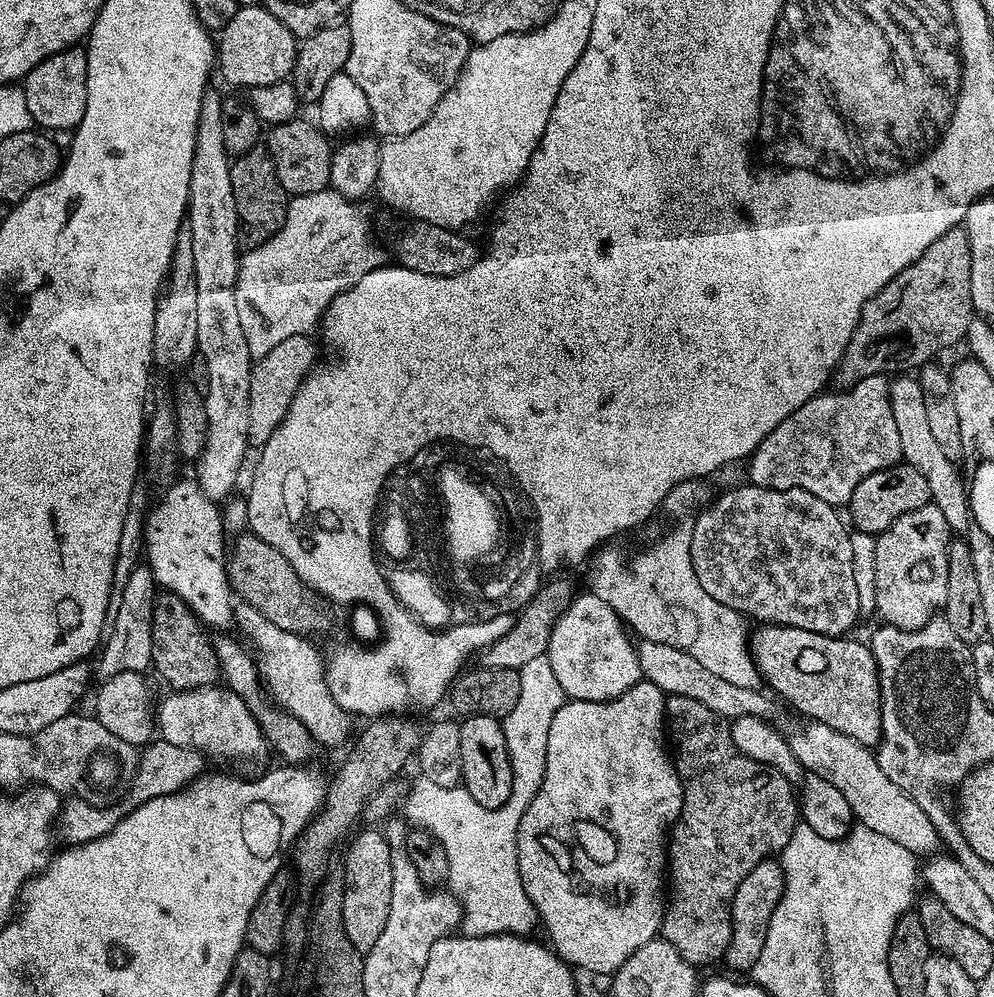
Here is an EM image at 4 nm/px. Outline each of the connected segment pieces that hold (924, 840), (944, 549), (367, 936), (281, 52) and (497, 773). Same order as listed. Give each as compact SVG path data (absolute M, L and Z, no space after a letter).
M808 722L805 725L787 737L794 756L811 775L826 778L830 786L838 786L838 790L842 790L842 798L850 802L853 817L863 827L898 842L898 846L906 846L906 850L915 852L920 858L939 849L936 847L942 844L942 837L931 815L920 809L919 799L894 786L894 782L882 774L882 766L878 766L873 749L865 748L838 730L830 730L830 726L825 724Z
M929 502L918 510L910 510L895 520L885 532L876 536L874 550L874 586L876 587L876 612L885 624L892 624L902 630L916 632L930 622L943 609L946 602L947 556L950 543L950 529L946 514Z
M370 828L358 836L353 835L347 845L348 854L344 858L344 901L342 902L342 922L346 926L346 938L354 942L361 954L372 949L374 942L386 930L386 918L390 918L390 886L394 883L394 873L390 871L392 851L388 837L383 831Z
M245 3L226 22L226 26L218 32L218 76L221 76L228 84L236 88L247 90L258 86L270 86L274 82L282 82L291 77L296 65L296 53L298 51L298 37L263 3Z
M465 716L459 726L462 730L462 787L478 806L502 808L512 793L512 767L503 723L495 716Z

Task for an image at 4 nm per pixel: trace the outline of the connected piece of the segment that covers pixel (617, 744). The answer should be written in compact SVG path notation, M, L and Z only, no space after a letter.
M646 679L639 680L634 686L630 686L630 690L626 690L620 696L616 696L612 700L574 700L569 699L558 711L554 714L554 718L550 722L550 734L546 738L546 774L542 778L542 786L538 790L538 794L534 794L534 798L530 802L530 806L526 806L526 814L522 814L522 822L518 822L518 834L516 835L516 853L518 854L518 874L522 878L522 886L526 890L526 894L530 898L530 902L534 906L539 923L544 924L544 928L548 931L546 937L547 943L550 945L553 952L560 959L576 970L581 968L584 972L597 972L598 975L604 978L611 977L613 972L617 972L624 962L636 950L638 946L646 946L646 942L657 939L660 932L660 923L664 921L664 909L666 907L666 865L668 863L668 842L673 824L676 823L678 814L682 810L682 798L684 791L682 790L682 782L676 773L676 765L673 757L670 755L669 749L666 747L666 693L658 686L654 686Z

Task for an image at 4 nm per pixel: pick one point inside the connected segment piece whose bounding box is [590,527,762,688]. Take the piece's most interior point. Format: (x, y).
(656, 593)

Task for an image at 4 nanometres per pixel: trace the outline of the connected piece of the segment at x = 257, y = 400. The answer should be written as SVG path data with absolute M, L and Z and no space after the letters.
M311 335L295 336L294 338L285 338L283 342L278 342L270 354L259 357L252 365L250 374L250 414L249 414L249 436L248 443L253 449L259 450L264 447L264 443L278 430L278 426L284 420L284 416L292 406L292 399L296 397L297 390L302 386L302 382L307 378L309 372L316 367L318 357L316 357L316 344L312 341Z

